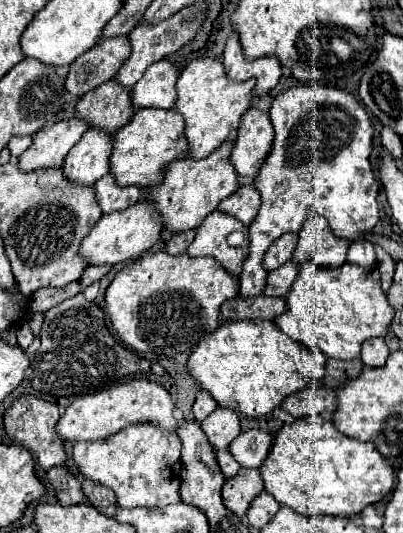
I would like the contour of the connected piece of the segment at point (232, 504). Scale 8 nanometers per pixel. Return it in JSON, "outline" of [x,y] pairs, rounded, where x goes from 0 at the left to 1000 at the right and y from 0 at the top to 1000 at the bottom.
{"outline":[[[598,878],[593,893],[558,901],[548,931],[553,946],[588,968],[608,968],[623,938],[653,919],[648,886],[633,878]]]}

